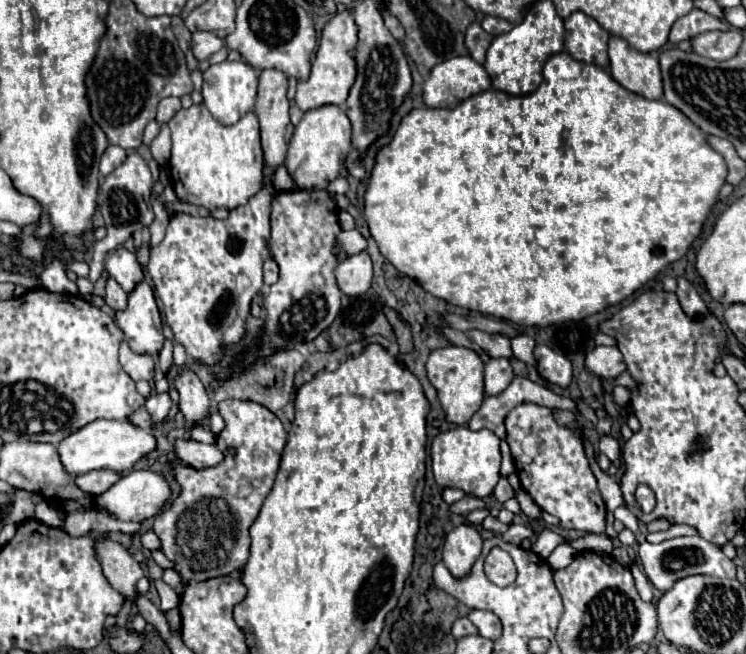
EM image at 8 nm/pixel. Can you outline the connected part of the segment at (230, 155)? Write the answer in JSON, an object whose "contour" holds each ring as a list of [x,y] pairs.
{"contour":[[[193,104],[191,108],[177,112],[167,126],[173,136],[169,176],[181,202],[197,204],[207,210],[233,210],[261,190],[263,150],[259,140],[259,120],[253,112],[245,114],[233,126],[223,126],[209,114],[205,104]]]}

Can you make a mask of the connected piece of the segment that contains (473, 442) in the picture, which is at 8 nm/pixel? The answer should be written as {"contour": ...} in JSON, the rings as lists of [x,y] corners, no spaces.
{"contour":[[[459,426],[435,436],[431,444],[431,460],[433,460],[433,474],[439,486],[459,488],[469,496],[485,498],[493,492],[499,480],[499,466],[501,466],[499,438],[485,428],[473,432],[467,426]]]}

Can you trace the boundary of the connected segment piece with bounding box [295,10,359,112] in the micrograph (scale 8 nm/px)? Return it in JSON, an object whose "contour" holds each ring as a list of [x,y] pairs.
{"contour":[[[349,10],[335,14],[323,28],[323,36],[321,36],[321,44],[317,50],[317,56],[313,60],[313,68],[311,68],[311,76],[305,82],[297,84],[297,94],[295,94],[295,102],[297,106],[307,112],[307,110],[315,110],[319,106],[343,106],[349,94],[349,88],[355,82],[355,60],[349,56],[349,50],[353,50],[357,46],[357,24],[353,22],[353,14]]]}

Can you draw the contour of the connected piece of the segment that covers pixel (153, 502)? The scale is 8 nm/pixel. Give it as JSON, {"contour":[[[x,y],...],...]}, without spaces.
{"contour":[[[133,470],[131,474],[123,476],[115,486],[111,486],[107,492],[97,496],[95,502],[101,510],[109,510],[119,520],[143,522],[147,518],[153,518],[157,512],[161,512],[161,508],[169,498],[171,498],[171,488],[163,474],[151,470]]]}

